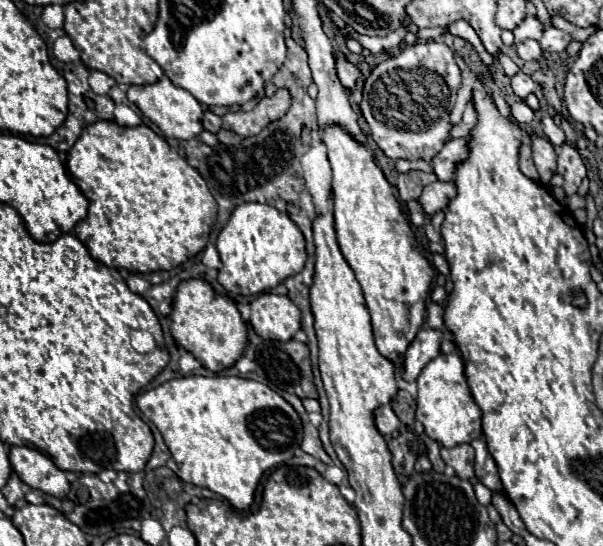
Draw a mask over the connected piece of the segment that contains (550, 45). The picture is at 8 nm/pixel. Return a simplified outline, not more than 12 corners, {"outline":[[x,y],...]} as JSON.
{"outline":[[546,28],[540,40],[546,52],[564,52],[572,38]]}

